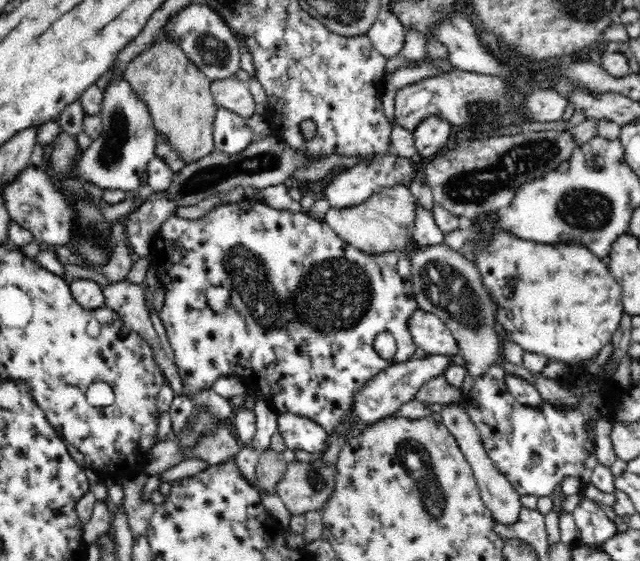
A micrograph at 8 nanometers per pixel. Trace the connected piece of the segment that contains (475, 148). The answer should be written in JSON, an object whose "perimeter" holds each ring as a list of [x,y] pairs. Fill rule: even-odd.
{"perimeter":[[[527,131],[525,135],[475,139],[469,147],[457,147],[425,165],[419,180],[431,188],[435,204],[441,209],[475,223],[481,217],[494,217],[505,210],[523,183],[541,179],[557,170],[576,146],[567,131]]]}

